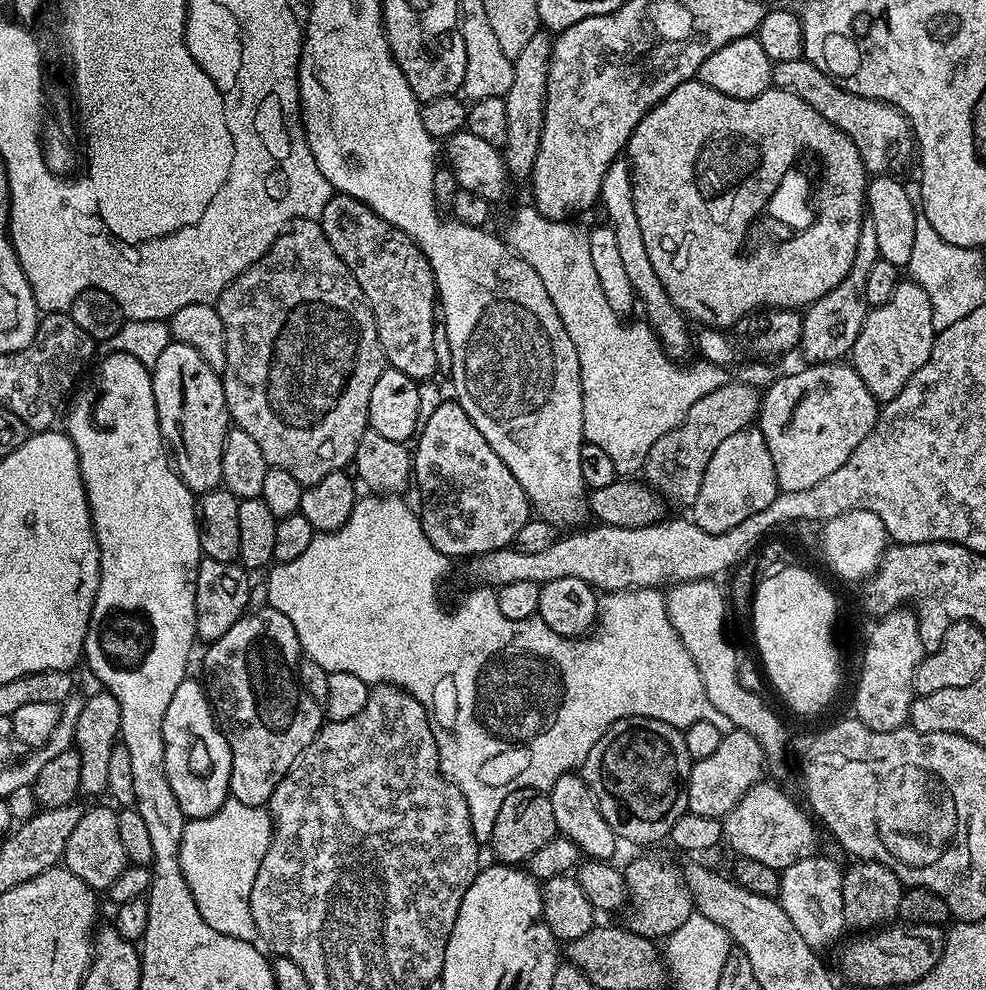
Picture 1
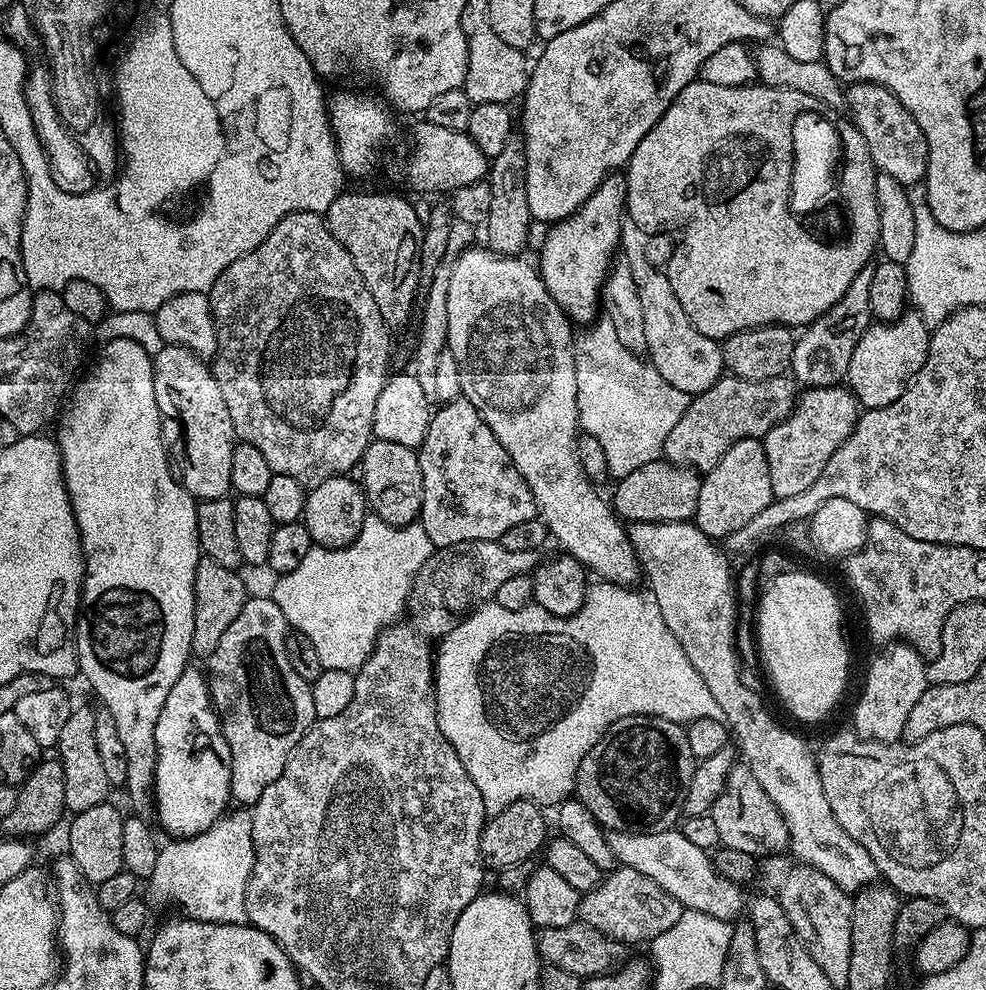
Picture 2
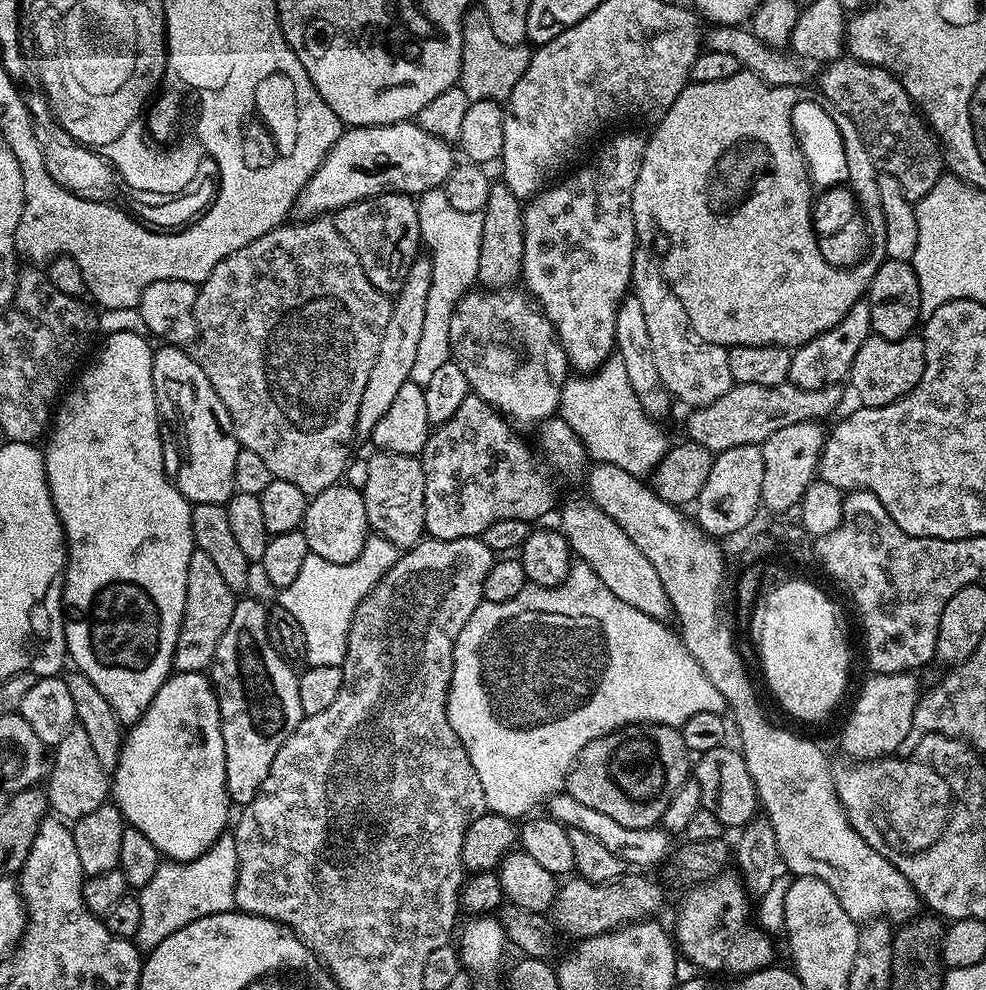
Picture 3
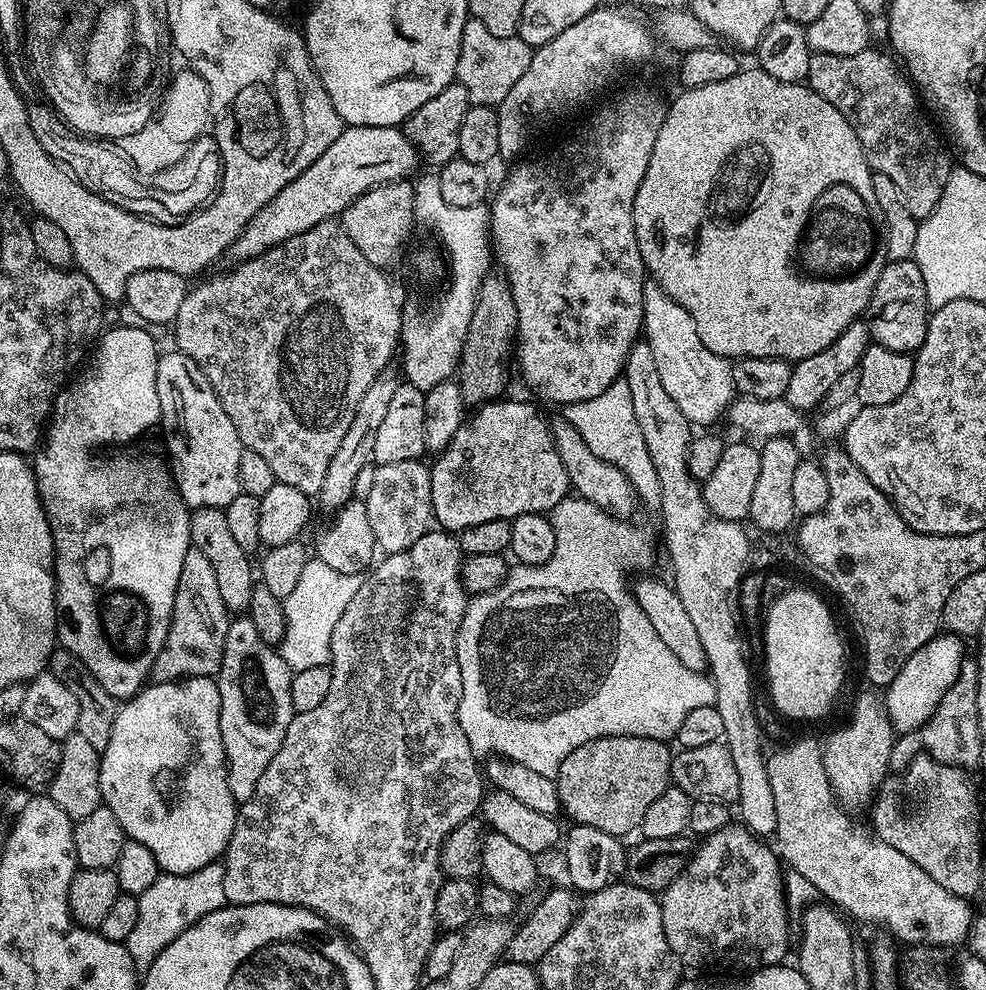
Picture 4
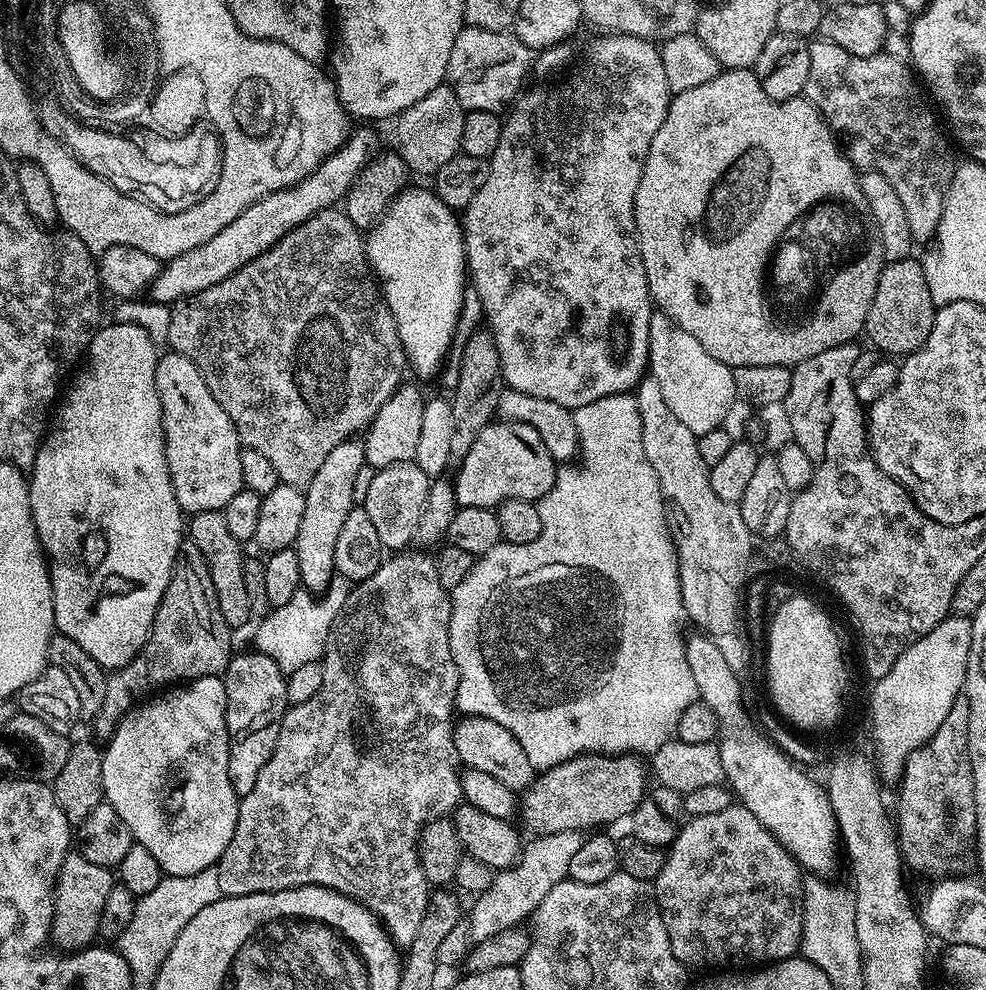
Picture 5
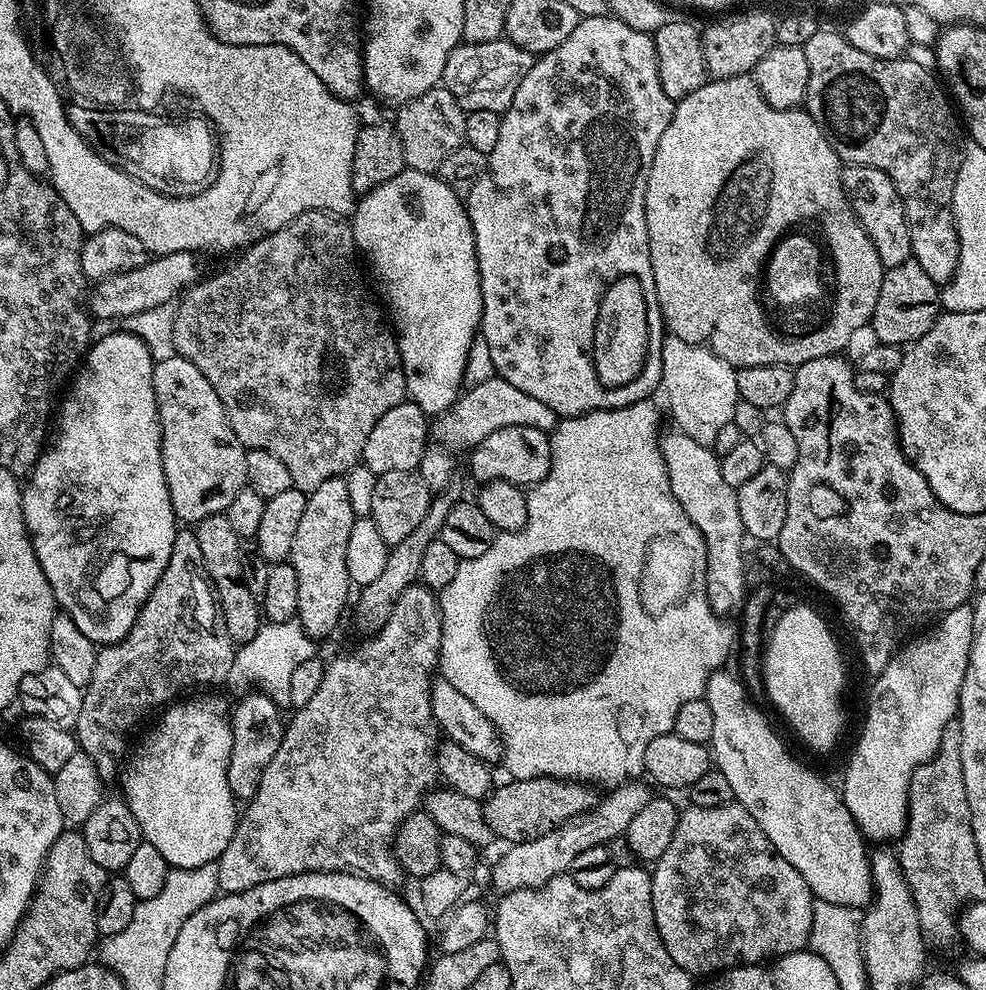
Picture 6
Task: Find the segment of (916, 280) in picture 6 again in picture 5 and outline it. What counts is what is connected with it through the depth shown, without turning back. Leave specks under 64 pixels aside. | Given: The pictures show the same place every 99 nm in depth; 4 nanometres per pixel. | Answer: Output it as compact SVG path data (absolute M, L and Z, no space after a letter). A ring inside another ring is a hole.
M909 258L885 263L878 278L878 290L874 290L874 302L870 302L870 314L866 314L864 323L864 332L872 339L871 347L892 358L903 358L918 350L918 346L926 342L930 326L934 326L937 307L930 298L930 286L926 286L921 261Z

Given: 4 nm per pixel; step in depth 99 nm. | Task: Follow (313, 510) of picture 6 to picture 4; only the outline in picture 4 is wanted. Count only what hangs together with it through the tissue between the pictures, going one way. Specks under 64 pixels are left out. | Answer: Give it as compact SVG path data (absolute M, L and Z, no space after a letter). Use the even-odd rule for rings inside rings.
M381 374L370 384L370 390L366 390L366 394L362 394L362 402L358 402L358 408L354 413L350 428L343 435L342 442L339 443L338 450L334 453L334 458L330 459L330 466L326 466L326 478L322 478L318 504L320 503L328 511L328 514L335 513L336 509L341 508L347 500L353 499L354 481L358 479L358 470L362 470L362 466L366 466L372 460L374 438L384 421L387 408L390 407L394 390L398 390L401 383L397 377L388 375Z

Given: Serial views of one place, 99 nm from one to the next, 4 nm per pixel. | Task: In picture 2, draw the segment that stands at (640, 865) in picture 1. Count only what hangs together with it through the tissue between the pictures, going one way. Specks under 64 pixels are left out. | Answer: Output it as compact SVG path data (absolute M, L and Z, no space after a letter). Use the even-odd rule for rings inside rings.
M617 866L601 879L597 888L581 895L579 919L625 946L647 945L658 934L670 930L681 911L680 903L666 894L658 882L646 878L646 874L638 874L638 870Z

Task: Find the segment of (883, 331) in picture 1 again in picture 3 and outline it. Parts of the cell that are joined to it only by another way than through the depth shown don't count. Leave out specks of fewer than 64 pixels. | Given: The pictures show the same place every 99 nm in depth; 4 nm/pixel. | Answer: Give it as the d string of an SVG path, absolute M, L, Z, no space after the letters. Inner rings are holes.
M871 335L858 346L850 373L850 385L865 408L881 408L895 400L901 400L922 378L924 369L924 341L919 335L903 336L901 340L891 340Z

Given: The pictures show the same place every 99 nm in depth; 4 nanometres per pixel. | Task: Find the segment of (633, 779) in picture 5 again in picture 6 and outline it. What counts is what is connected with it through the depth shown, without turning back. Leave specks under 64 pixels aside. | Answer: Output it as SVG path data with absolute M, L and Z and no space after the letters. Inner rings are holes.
M539 776L525 780L509 779L508 784L497 783L484 797L484 817L493 837L508 840L509 845L541 838L568 819L591 810L598 801L597 789L587 782L559 780L553 776Z

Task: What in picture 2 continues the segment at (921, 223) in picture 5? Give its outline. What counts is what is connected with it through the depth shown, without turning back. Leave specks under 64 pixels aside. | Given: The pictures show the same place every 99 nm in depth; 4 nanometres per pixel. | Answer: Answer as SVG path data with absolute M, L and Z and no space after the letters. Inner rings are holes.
M850 84L846 88L846 112L862 138L866 138L866 146L870 146L870 158L874 158L877 169L890 178L898 178L906 186L916 186L928 173L928 147L926 134L922 134L922 126L914 122L910 110L877 84Z

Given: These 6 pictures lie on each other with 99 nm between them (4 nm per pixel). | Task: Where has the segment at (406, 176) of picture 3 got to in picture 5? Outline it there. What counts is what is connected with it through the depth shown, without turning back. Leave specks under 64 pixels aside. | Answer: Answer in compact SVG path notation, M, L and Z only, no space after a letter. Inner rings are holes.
M360 126L353 131L343 146L337 152L328 156L305 180L300 180L292 188L282 190L254 202L230 226L218 230L210 242L188 250L167 261L161 267L158 278L154 280L150 289L150 297L156 304L171 306L178 300L185 300L188 296L198 294L202 290L210 290L210 286L218 286L230 274L242 270L246 262L254 262L270 246L278 243L290 230L294 230L302 222L314 218L327 208L337 207L347 197L352 189L352 183L359 178L362 170L376 159L380 148L380 136L375 132L375 127Z

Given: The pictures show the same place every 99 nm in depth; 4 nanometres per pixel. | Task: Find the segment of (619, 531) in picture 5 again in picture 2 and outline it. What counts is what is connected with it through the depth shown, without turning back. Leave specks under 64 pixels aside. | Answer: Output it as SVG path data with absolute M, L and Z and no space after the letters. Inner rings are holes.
M600 318L587 325L581 332L584 333L581 336L579 333L574 340L579 427L583 435L598 438L606 454L609 477L621 478L648 462L661 459L666 438L670 435L670 430L674 430L678 418L686 414L690 398L682 390L670 386L670 382L666 382L666 378L662 378L662 374L658 374L656 367L641 353L632 352L626 346L622 346L614 330L614 322ZM593 583L584 605L572 616L555 616L535 602L522 610L506 610L495 602L485 602L439 641L434 652L438 726L478 786L485 813L501 812L519 800L556 806L569 799L582 758L610 725L622 718L657 716L685 726L698 718L724 722L722 709L706 690L706 682L690 666L678 638L670 634L654 594L632 591L636 590Z

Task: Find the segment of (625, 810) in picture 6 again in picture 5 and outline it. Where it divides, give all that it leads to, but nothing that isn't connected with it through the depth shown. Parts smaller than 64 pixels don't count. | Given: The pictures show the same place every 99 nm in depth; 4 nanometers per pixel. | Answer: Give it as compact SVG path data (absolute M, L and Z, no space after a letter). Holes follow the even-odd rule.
M576 831L533 837L531 843L523 847L515 867L497 871L491 886L475 897L476 902L468 912L470 922L466 924L469 939L477 944L527 921L550 890L569 877L570 861L578 854L584 839L583 833Z

